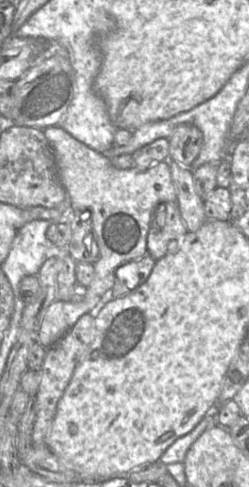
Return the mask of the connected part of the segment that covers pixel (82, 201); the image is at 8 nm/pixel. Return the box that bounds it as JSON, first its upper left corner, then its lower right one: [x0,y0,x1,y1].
[38,127,176,348]

